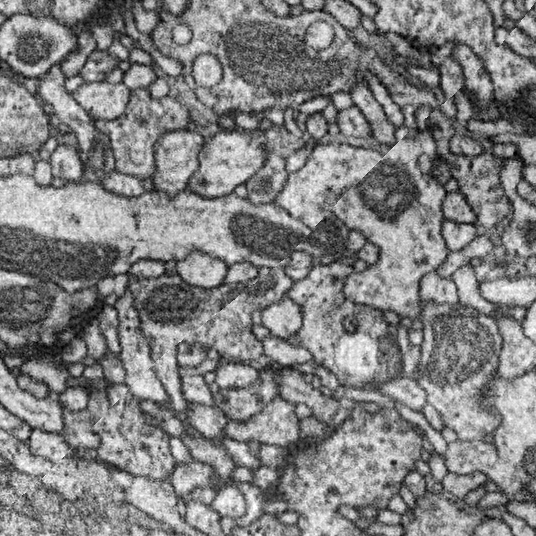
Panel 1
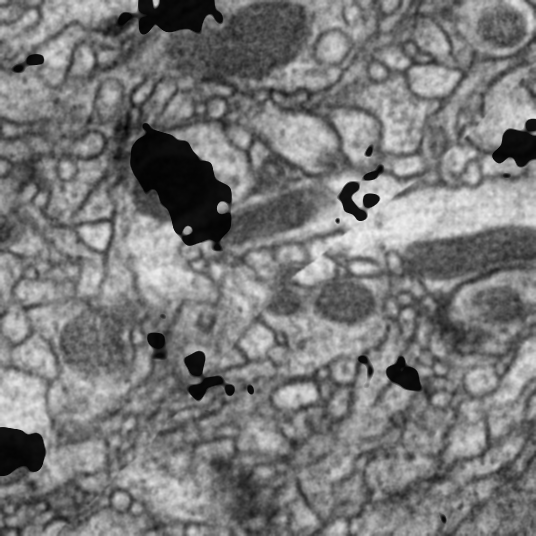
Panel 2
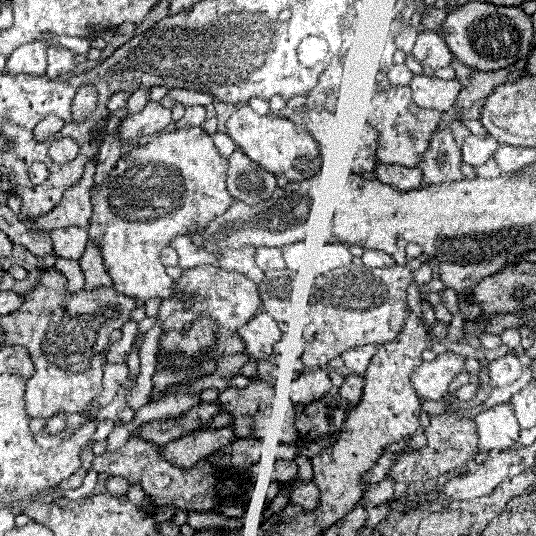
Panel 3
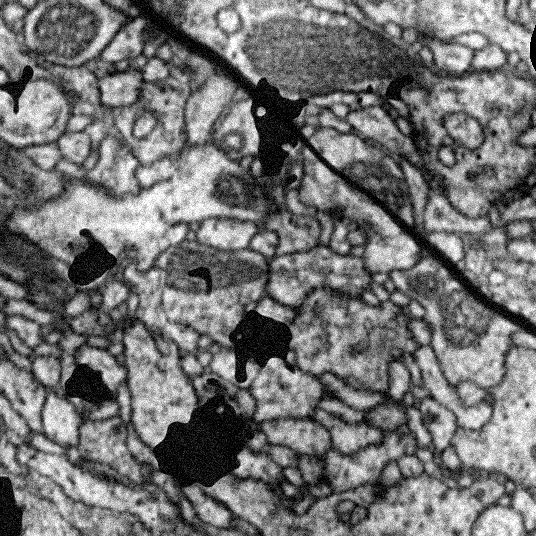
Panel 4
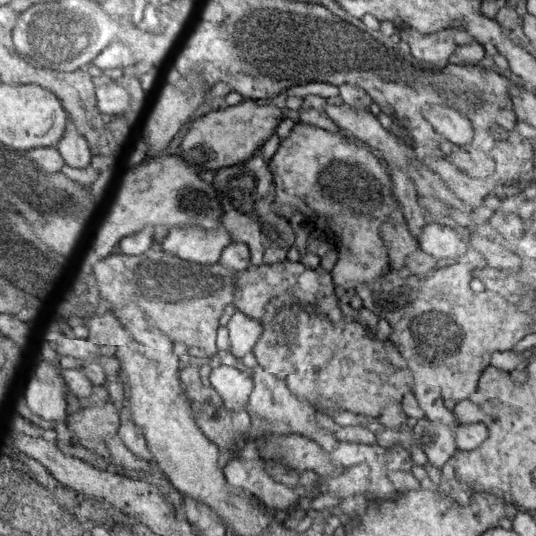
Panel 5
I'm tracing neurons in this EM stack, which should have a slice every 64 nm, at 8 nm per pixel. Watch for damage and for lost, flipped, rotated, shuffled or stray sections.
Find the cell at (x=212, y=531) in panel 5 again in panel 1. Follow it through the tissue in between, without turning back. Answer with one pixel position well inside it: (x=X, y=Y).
(x=202, y=517)

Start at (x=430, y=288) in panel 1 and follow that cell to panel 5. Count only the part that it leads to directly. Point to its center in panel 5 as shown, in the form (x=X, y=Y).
(x=401, y=245)

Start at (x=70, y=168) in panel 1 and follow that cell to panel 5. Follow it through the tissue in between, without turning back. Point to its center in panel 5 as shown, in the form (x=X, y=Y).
(x=75, y=149)

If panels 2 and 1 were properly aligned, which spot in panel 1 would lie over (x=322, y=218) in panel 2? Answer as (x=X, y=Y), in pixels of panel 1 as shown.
(x=214, y=238)

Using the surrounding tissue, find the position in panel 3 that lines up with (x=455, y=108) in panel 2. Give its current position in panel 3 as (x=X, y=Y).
(x=455, y=120)

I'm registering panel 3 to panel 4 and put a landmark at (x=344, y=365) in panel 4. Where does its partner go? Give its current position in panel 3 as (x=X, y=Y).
(x=189, y=388)

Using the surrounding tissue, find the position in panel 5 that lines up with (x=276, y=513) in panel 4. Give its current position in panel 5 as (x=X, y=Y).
(x=270, y=528)

